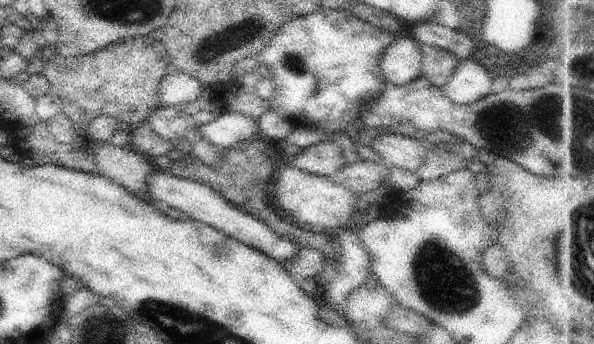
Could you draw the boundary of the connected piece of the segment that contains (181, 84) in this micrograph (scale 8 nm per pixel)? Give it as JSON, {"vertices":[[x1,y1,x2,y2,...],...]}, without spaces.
{"vertices":[[170,64,166,77,160,83,161,106,176,108,179,105,188,105,203,95,205,87,201,81,189,73,178,71]]}

